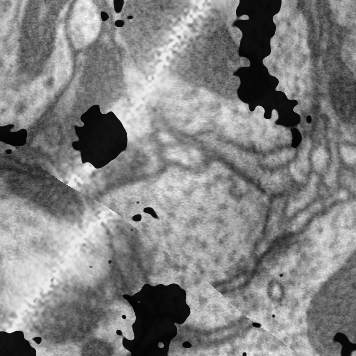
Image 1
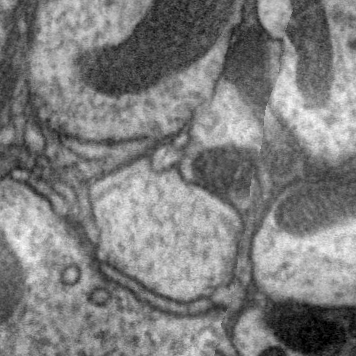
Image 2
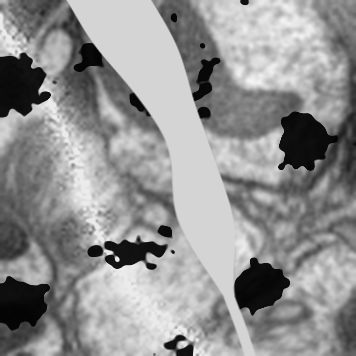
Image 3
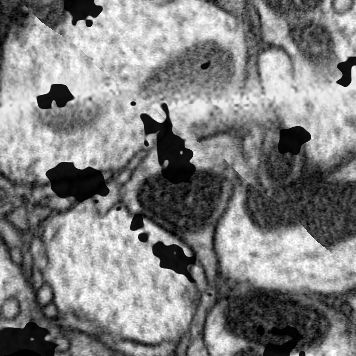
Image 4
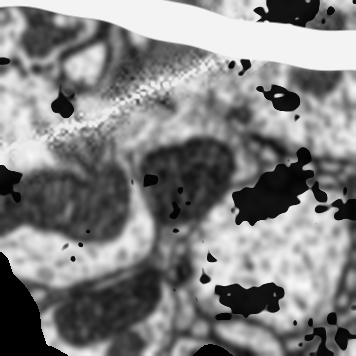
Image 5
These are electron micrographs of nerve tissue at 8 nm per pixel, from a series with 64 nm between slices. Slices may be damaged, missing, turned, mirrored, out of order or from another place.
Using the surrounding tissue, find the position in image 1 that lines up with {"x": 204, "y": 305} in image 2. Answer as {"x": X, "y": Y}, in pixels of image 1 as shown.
{"x": 184, "y": 336}

